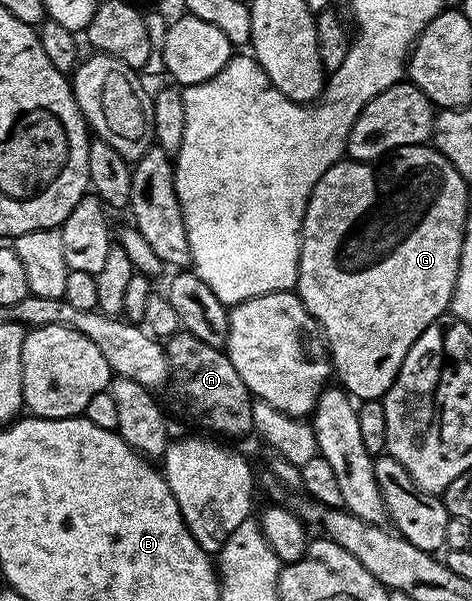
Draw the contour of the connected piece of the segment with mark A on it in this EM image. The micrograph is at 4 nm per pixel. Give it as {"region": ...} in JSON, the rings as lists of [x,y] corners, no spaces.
{"region":[[[179,330],[166,341],[169,363],[170,388],[176,394],[180,407],[196,423],[208,431],[240,439],[253,430],[252,404],[254,396],[238,377],[238,369],[228,360],[227,354],[214,345],[206,345],[186,330]]]}

